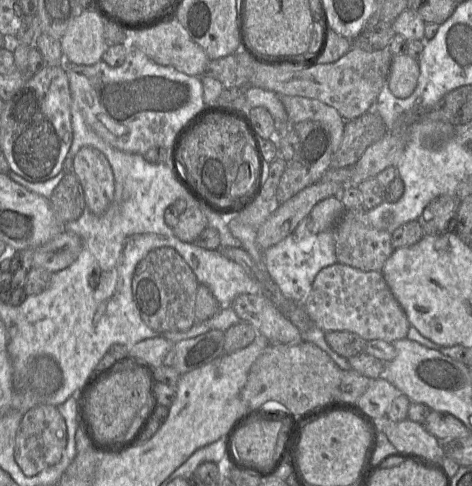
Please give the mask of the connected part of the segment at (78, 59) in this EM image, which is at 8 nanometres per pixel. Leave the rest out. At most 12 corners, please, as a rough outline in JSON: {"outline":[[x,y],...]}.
{"outline":[[83,10],[60,39],[68,63],[92,66],[109,47],[105,21]]}

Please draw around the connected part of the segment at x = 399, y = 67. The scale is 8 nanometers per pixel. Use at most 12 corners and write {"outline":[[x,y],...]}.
{"outline":[[393,55],[387,76],[391,93],[410,96],[419,73],[417,59]]}

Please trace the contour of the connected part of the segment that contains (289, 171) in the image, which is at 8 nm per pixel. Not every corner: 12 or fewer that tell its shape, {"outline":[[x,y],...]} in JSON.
{"outline":[[296,123],[299,147],[276,191],[279,205],[331,167],[327,126]]}

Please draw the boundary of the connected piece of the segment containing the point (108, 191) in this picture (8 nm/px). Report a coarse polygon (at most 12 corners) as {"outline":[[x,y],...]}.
{"outline":[[84,146],[73,159],[86,207],[104,213],[115,193],[105,155]]}

